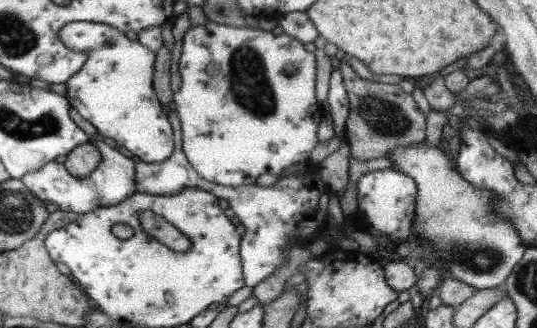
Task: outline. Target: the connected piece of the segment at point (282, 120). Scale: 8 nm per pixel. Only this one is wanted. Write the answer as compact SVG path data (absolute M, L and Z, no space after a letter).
M207 22L203 25L189 26L183 35L183 50L179 59L179 71L181 76L181 87L174 94L173 100L176 107L176 115L182 125L182 151L193 169L203 179L221 185L239 187L256 184L261 173L272 173L281 176L284 169L290 165L310 160L310 155L315 149L317 140L317 127L324 119L325 113L318 104L316 98L316 75L315 54L304 49L304 45L289 35L273 35L272 32L246 27L235 27L221 25L219 23Z

